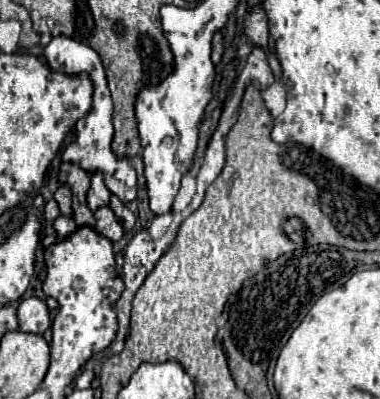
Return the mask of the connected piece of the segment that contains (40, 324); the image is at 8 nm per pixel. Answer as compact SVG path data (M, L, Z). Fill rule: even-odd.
M38 297L22 299L18 305L18 329L24 333L42 335L50 327L50 315L46 303Z

